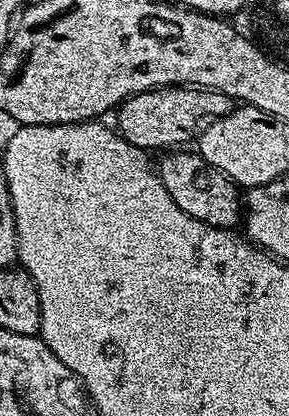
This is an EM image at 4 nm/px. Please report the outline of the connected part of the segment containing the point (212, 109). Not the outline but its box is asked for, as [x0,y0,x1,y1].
[116,86,231,150]

